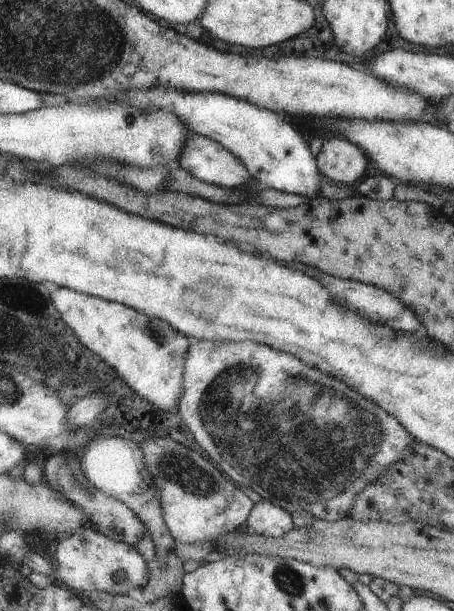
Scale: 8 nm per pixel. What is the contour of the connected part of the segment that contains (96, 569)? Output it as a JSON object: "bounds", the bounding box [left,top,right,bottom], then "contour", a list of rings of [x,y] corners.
{"bounds":[56,527,152,595],"contour":[[[94,527],[81,528],[67,537],[56,540],[57,574],[64,586],[78,592],[106,591],[113,595],[128,595],[148,583],[152,568],[135,546],[106,537]]]}

